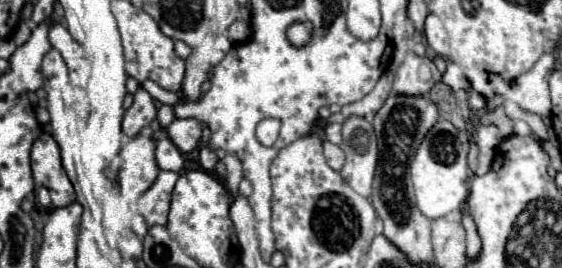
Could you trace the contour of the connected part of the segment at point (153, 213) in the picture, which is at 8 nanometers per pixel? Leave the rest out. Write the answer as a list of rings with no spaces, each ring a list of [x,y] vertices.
[[[160,171],[154,185],[142,193],[138,199],[138,213],[152,225],[166,225],[168,211],[170,211],[170,195],[174,183],[178,181],[178,173],[174,171]]]

